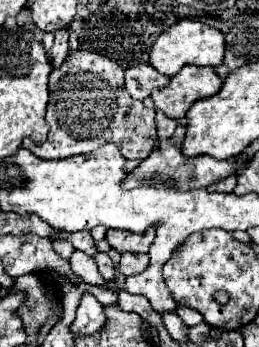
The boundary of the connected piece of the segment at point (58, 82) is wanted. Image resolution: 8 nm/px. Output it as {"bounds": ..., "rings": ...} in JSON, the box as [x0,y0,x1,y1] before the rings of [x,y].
{"bounds":[22,44,158,160],"rings":[[[80,44],[76,50],[68,52],[68,58],[62,62],[62,66],[52,70],[48,82],[48,140],[42,144],[34,144],[32,140],[22,142],[22,146],[38,158],[70,158],[76,154],[92,152],[108,142],[118,144],[124,158],[144,160],[154,150],[158,142],[158,130],[154,122],[156,110],[150,110],[140,100],[130,98],[124,88],[124,70],[118,66],[118,62]]]}

